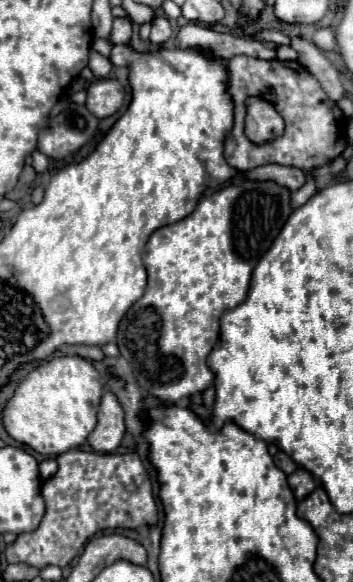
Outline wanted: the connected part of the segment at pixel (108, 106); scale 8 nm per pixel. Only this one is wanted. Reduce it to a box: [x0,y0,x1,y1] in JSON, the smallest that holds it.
[86,78,124,118]

